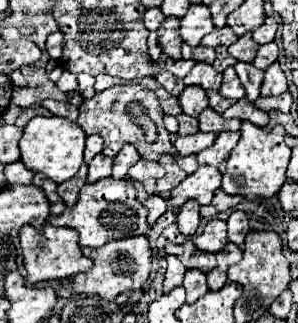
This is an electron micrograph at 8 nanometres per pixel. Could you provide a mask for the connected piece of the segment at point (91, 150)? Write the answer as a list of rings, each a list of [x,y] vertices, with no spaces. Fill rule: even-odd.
[[[97,134],[87,136],[87,146],[85,146],[85,164],[89,164],[89,162],[93,160],[93,156],[101,152],[101,148],[103,148],[103,140],[101,140],[101,136],[97,136]]]

